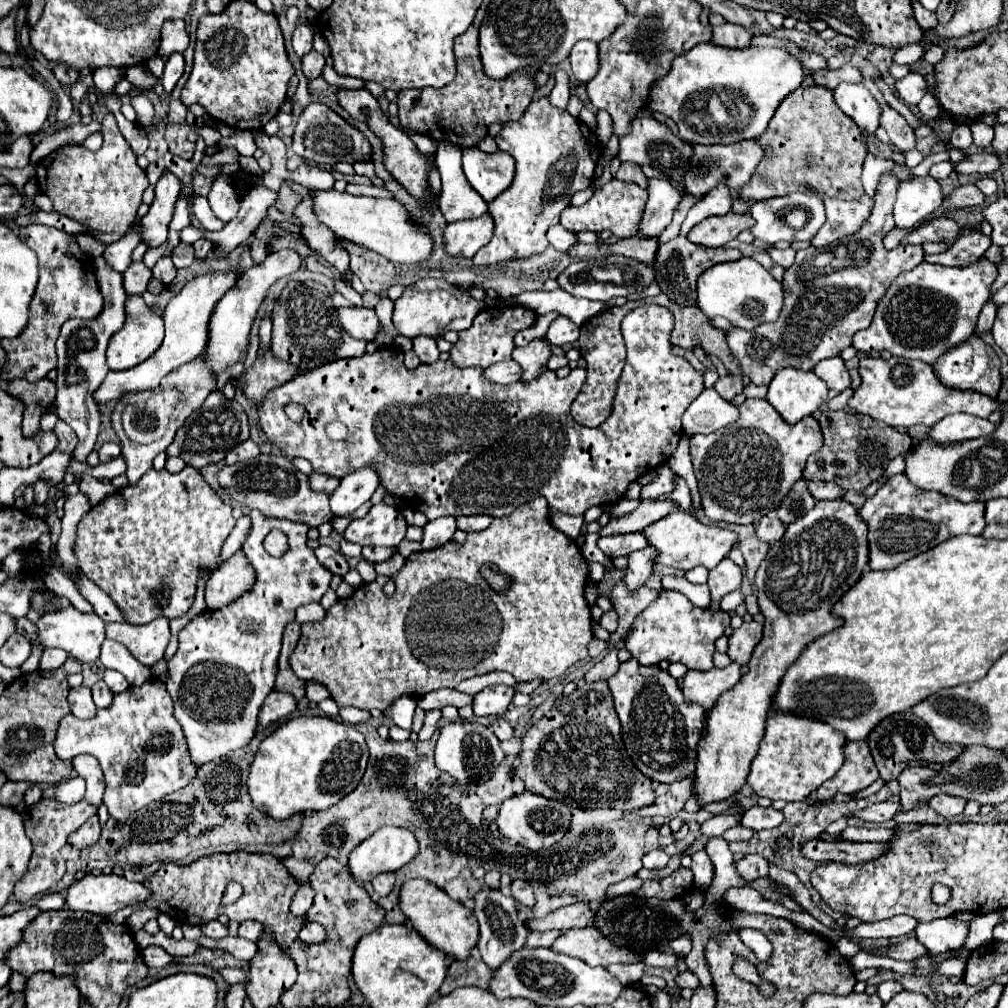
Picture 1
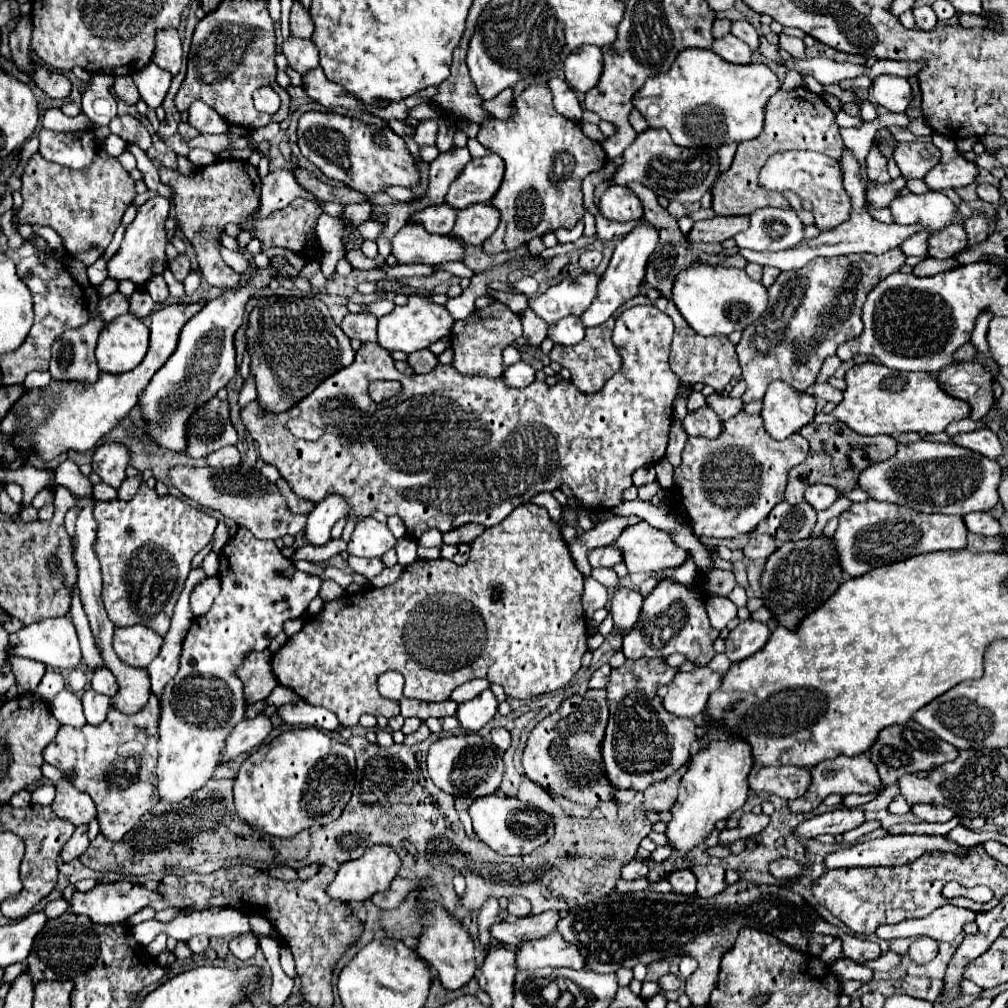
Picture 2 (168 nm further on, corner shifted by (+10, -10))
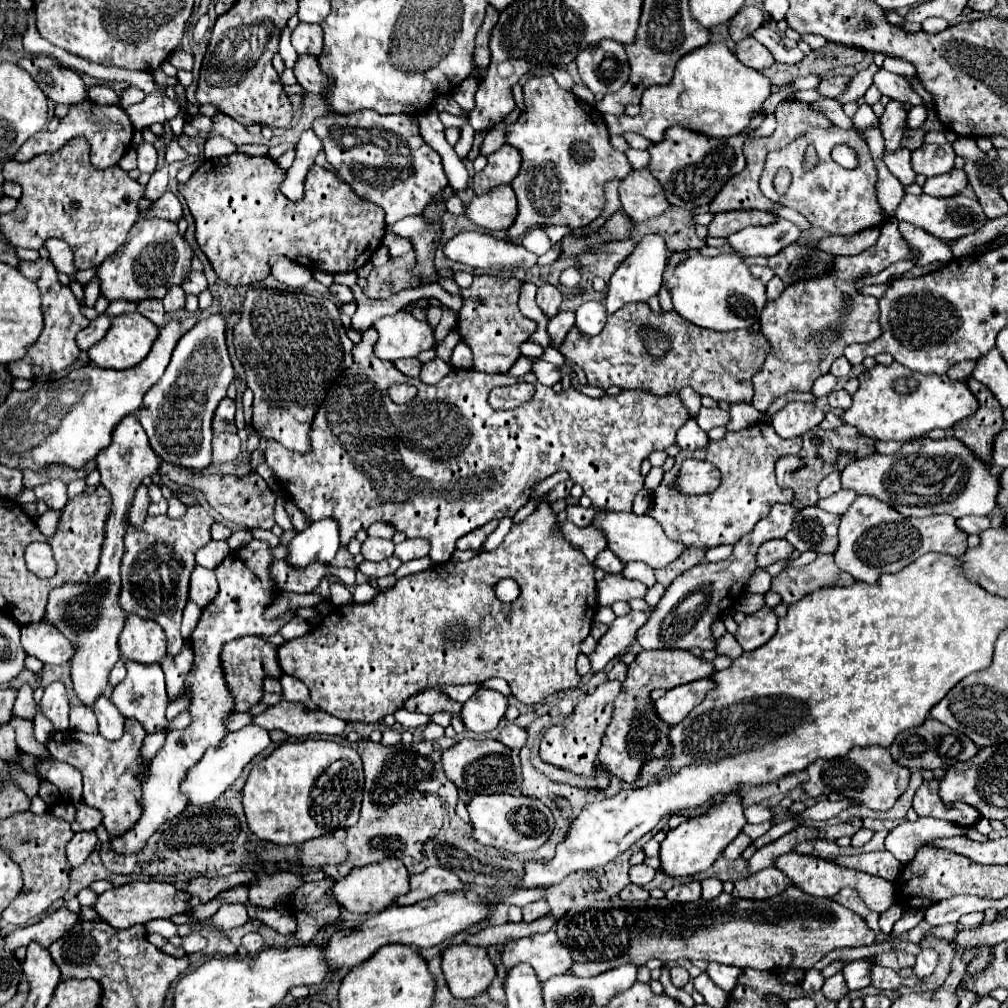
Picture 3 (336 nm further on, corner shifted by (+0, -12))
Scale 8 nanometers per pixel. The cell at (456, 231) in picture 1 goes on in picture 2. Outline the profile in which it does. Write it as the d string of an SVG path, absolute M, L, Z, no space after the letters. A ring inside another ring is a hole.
M478 203L460 209L452 235L466 245L482 245L498 227L498 211L492 205Z

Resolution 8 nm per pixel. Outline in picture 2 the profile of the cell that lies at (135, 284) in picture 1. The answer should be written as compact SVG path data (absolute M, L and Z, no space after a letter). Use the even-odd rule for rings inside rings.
M116 291L116 293L106 295L106 297L100 299L98 311L100 311L100 315L104 317L104 321L110 323L114 317L124 315L124 313L130 311L130 299L128 299L126 295L122 295L120 291Z

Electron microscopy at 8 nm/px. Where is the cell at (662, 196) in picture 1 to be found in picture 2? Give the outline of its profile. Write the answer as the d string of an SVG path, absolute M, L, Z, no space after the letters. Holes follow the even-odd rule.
M640 221L628 235L624 235L616 249L614 249L614 255L610 259L610 265L608 269L604 271L602 275L602 285L598 285L598 297L594 299L594 303L586 309L586 313L580 315L582 319L582 325L586 327L596 327L596 325L602 325L608 321L608 317L622 305L626 303L628 299L636 297L638 295L638 287L644 279L644 267L646 267L646 261L650 257L650 253L654 251L658 243L658 229L654 229L652 223L648 221Z

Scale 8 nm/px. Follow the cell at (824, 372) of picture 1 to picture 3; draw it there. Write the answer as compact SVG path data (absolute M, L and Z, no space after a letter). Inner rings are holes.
M842 389L842 391L832 391L828 395L828 401L830 401L832 409L844 409L846 411L850 407L850 403L852 403L852 397Z

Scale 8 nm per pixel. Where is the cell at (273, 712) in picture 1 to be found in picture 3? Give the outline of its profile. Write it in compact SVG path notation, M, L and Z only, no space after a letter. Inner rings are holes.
M246 725L240 731L228 733L216 747L208 747L208 751L202 755L200 763L196 767L190 767L188 775L184 777L180 789L184 791L184 797L188 799L188 805L192 807L204 807L212 805L216 799L224 795L226 789L232 787L232 783L240 777L242 769L256 757L260 751L264 751L270 745L268 731L256 725Z

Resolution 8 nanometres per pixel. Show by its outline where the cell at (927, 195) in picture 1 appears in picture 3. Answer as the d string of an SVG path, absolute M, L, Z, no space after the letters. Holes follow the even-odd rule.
M926 193L906 195L896 209L896 219L908 221L908 223L924 229L926 233L930 233L938 239L948 239L948 241L970 235L970 233L978 231L988 221L988 217L984 215L984 211L982 211L982 207L976 199L970 199L966 195L956 195L956 197L942 199L942 197L930 197Z

